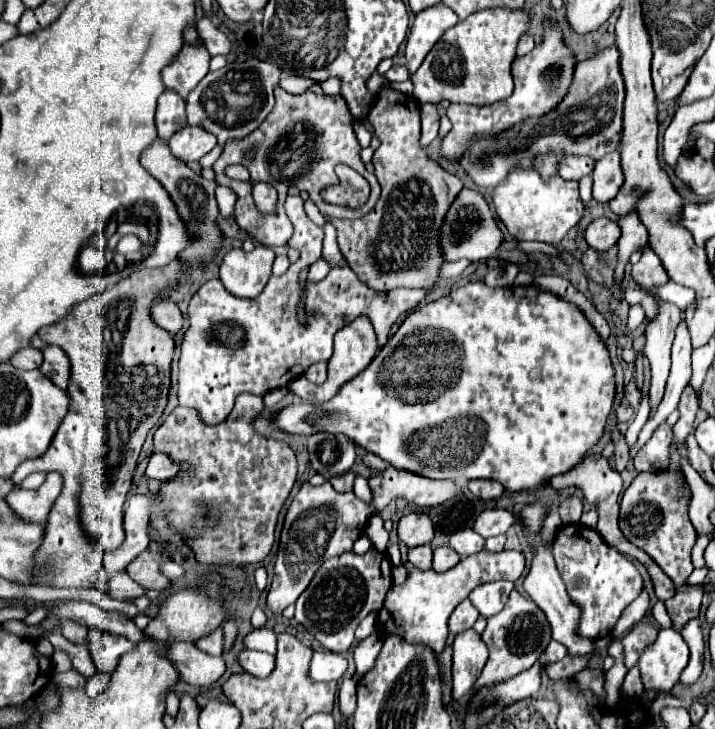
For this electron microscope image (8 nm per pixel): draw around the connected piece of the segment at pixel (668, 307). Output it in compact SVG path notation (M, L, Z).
M660 302L660 314L654 322L648 322L646 326L646 346L644 356L650 360L652 366L652 382L650 382L650 402L652 412L660 404L670 372L670 348L676 334L676 326L682 318L682 312L678 306L670 302Z

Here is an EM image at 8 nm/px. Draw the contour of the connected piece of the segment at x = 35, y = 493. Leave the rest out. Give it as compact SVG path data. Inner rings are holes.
M50 472L38 490L14 488L6 496L6 502L20 518L28 522L44 522L60 492L62 492L62 476L58 472Z

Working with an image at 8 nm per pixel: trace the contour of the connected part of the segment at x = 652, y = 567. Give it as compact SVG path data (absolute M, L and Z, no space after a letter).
M644 556L644 558L642 558L642 564L646 566L646 570L648 570L648 574L650 574L652 582L654 582L654 592L656 592L658 600L668 600L668 598L672 598L672 596L676 594L676 586L672 584L672 580L652 562L652 558Z

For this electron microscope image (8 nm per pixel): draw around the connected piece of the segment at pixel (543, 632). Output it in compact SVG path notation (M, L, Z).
M516 590L510 594L504 610L492 618L488 618L488 626L482 634L484 644L488 646L488 662L480 674L480 678L476 680L476 686L472 690L478 692L482 686L492 686L498 684L500 680L510 680L512 676L518 676L520 672L528 670L538 656L546 650L548 642L552 640L550 636L550 624L544 616L544 612L540 612L540 608L528 600L526 596L518 594Z

